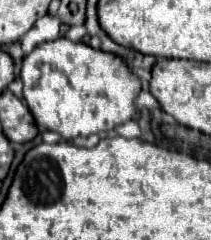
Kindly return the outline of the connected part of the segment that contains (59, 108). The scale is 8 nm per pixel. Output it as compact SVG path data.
M58 38L36 46L22 62L24 100L38 126L58 132L64 140L114 130L136 116L140 80L116 54L94 50L84 42Z

